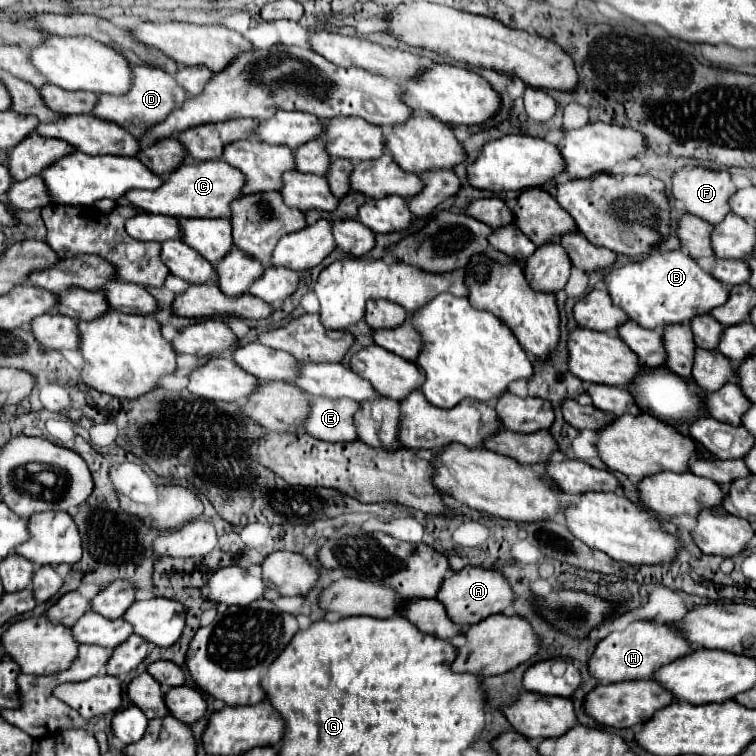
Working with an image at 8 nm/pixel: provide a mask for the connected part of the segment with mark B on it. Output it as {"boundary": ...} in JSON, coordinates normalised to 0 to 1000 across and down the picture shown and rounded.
{"boundary":[[[862,331],[849,344],[839,344],[820,354],[804,357],[799,376],[810,399],[823,407],[828,418],[860,437],[876,437],[881,429],[913,426],[913,421],[937,415],[942,407],[955,405],[963,394],[960,378],[931,360],[905,331]]]}

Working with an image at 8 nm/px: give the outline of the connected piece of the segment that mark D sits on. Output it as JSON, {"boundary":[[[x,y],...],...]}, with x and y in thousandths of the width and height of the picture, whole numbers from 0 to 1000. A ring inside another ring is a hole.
{"boundary":[[[175,85],[175,114],[172,122],[161,127],[146,127],[146,124],[130,124],[127,140],[122,143],[122,153],[153,161],[156,167],[172,172],[183,183],[196,167],[204,167],[206,161],[217,159],[233,140],[241,140],[246,124],[243,119],[233,111],[230,101],[212,90],[201,90],[193,85]]]}

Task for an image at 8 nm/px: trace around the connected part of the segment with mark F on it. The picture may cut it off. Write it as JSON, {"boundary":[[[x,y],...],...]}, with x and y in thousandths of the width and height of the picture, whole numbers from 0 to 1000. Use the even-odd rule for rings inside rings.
{"boundary":[[[915,220],[915,222],[899,222],[892,228],[889,233],[889,249],[886,257],[905,267],[905,278],[910,283],[918,283],[939,296],[950,296],[955,294],[955,288],[966,280],[963,275],[963,262],[968,259],[968,254],[974,254],[974,246],[966,238],[963,228],[952,228],[952,225],[937,225],[929,220]]]}

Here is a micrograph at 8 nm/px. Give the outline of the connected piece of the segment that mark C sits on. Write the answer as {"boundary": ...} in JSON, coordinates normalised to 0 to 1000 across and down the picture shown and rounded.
{"boundary":[[[294,209],[257,214],[257,217],[238,217],[206,251],[169,251],[167,265],[190,280],[201,283],[220,283],[230,288],[299,288],[304,286],[302,275],[310,262],[317,259],[323,246],[323,230],[307,222]]]}

